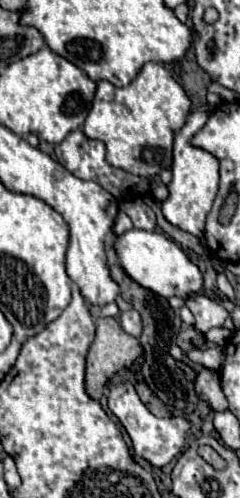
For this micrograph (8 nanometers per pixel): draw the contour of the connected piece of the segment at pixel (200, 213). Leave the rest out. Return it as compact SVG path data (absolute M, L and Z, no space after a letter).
M209 104L193 110L187 118L187 122L183 124L183 128L177 132L175 136L175 148L173 148L173 164L171 164L171 182L167 184L169 196L167 200L161 202L161 210L165 220L171 226L177 226L189 234L197 234L203 236L203 226L205 226L205 218L213 206L215 194L217 194L217 184L219 184L219 162L215 156L211 156L205 150L193 148L189 144L189 140L193 138L193 134L207 122L209 118Z

